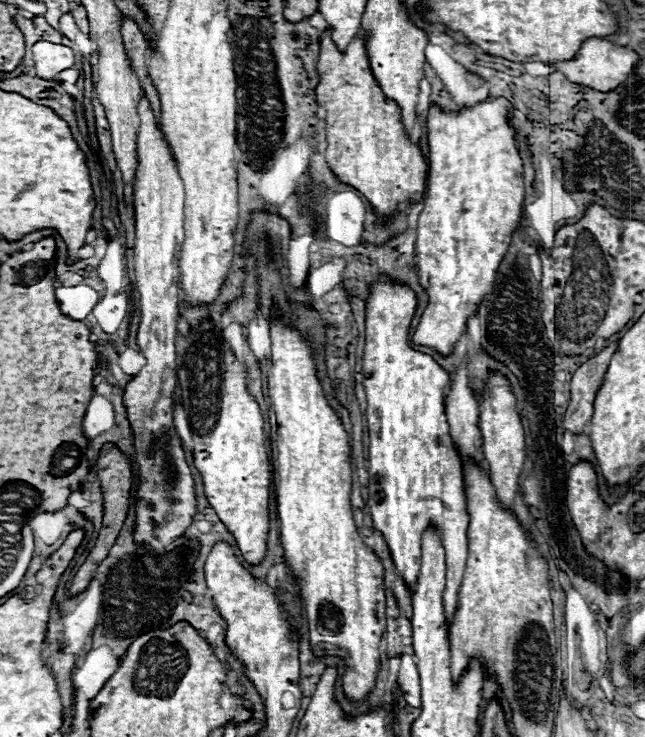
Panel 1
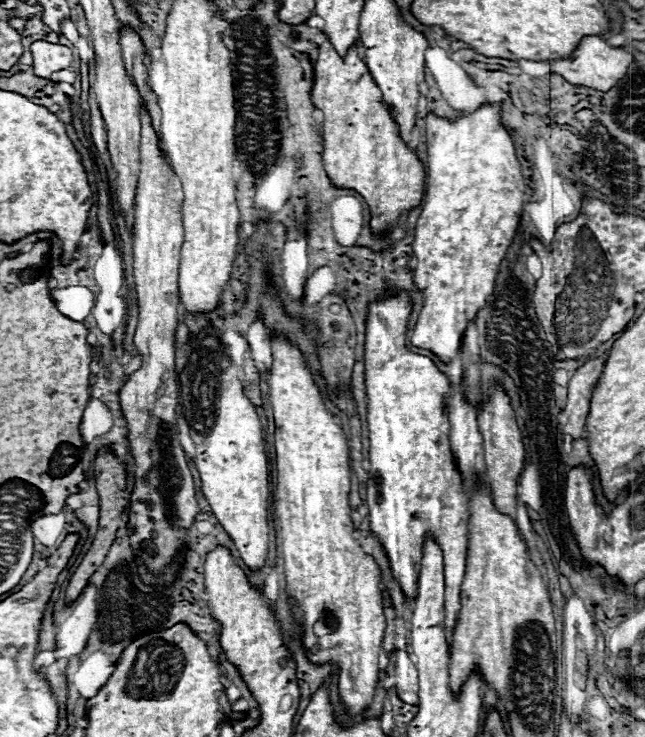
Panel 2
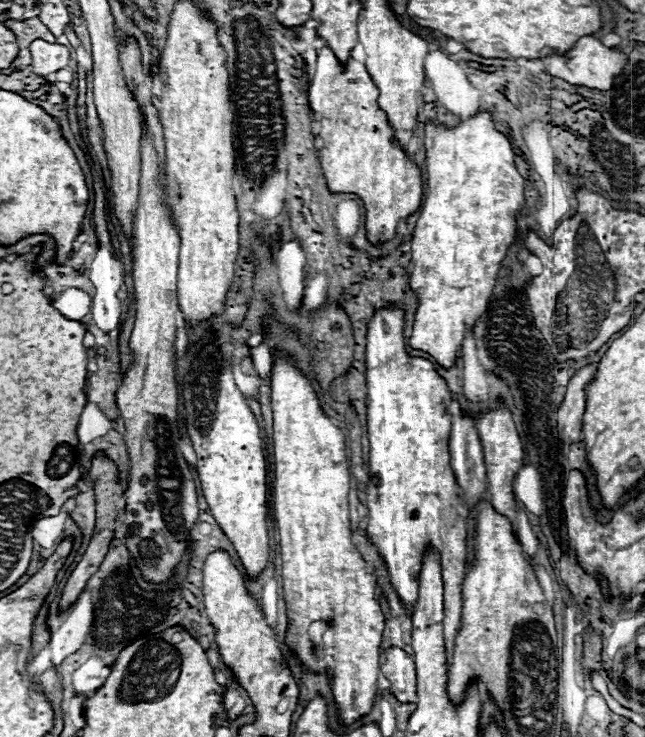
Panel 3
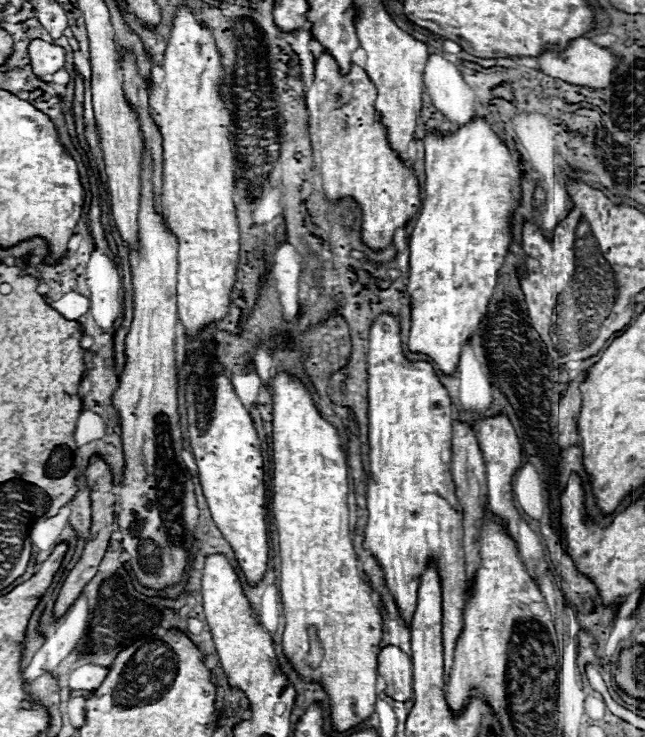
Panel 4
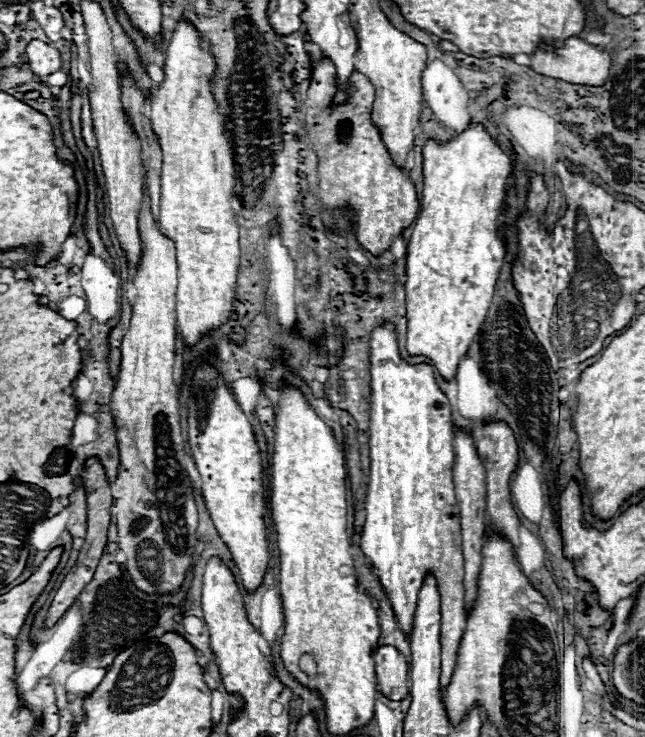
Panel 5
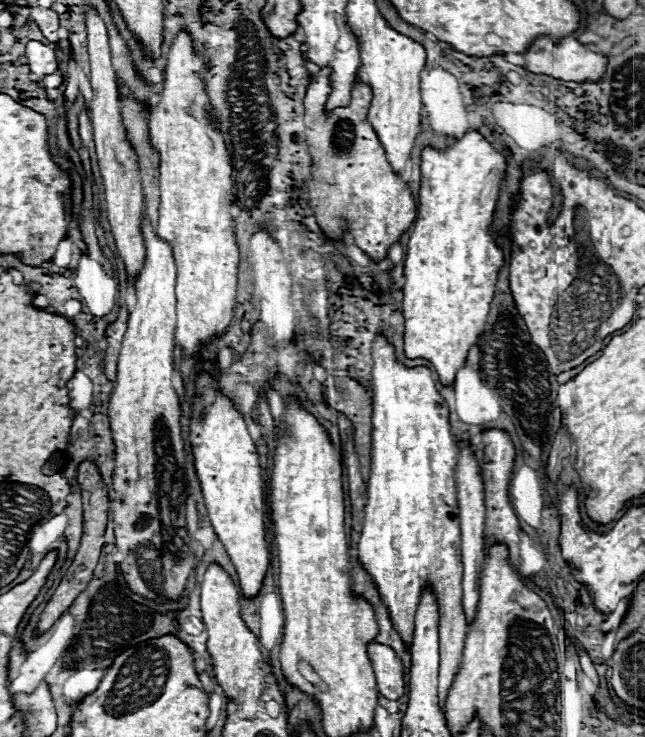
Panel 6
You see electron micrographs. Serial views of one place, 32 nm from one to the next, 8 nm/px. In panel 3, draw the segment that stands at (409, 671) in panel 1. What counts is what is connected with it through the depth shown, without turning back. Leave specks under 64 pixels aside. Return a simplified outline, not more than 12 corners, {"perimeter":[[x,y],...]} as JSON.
{"perimeter":[[402,648],[384,650],[380,672],[398,702],[416,702],[414,660]]}

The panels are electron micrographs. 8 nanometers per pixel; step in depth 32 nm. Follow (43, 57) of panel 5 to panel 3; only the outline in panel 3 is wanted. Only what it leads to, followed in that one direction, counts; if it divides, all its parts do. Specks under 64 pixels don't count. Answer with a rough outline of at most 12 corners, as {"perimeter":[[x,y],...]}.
{"perimeter":[[44,40],[30,44],[32,70],[48,76],[68,66],[68,48]]}

